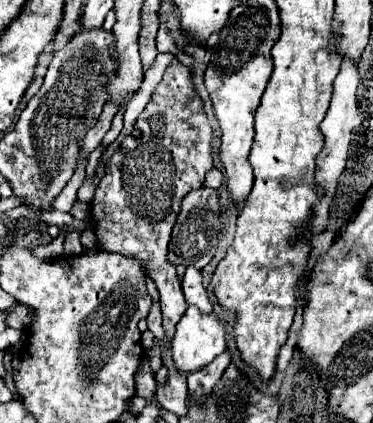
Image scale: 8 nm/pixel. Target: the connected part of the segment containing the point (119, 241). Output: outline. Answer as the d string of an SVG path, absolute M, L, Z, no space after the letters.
M173 60L145 112L137 118L135 132L121 142L121 148L105 166L105 176L91 202L99 248L139 258L149 278L157 284L167 340L173 338L175 324L187 310L181 278L167 260L167 246L183 196L203 186L205 174L215 166L211 142L213 128L203 110L203 100L195 92L191 72Z

